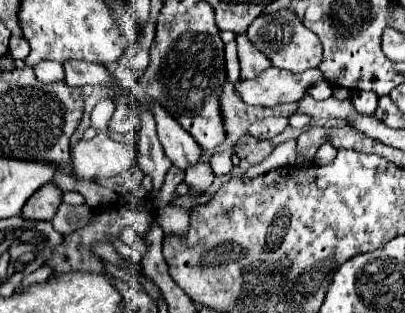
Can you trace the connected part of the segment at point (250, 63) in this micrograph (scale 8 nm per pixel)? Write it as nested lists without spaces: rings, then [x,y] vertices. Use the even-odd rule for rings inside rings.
[[[237,34],[235,42],[237,42],[237,52],[239,52],[239,62],[241,62],[241,80],[259,76],[259,72],[271,66],[271,60],[263,56],[259,50],[255,50],[245,34]]]

